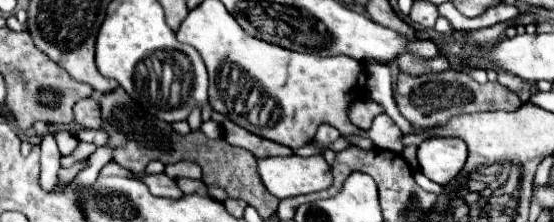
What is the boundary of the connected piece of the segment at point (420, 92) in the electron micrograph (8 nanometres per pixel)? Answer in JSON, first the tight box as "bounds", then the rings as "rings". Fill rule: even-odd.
{"bounds":[395,71,523,129],"rings":[[[445,71],[445,73],[429,73],[421,77],[409,77],[405,73],[397,75],[397,89],[395,89],[395,103],[401,111],[401,115],[415,127],[431,129],[437,125],[445,125],[449,117],[461,115],[461,113],[479,113],[479,111],[517,111],[523,101],[511,93],[501,83],[475,83],[469,75],[459,71]]]}

